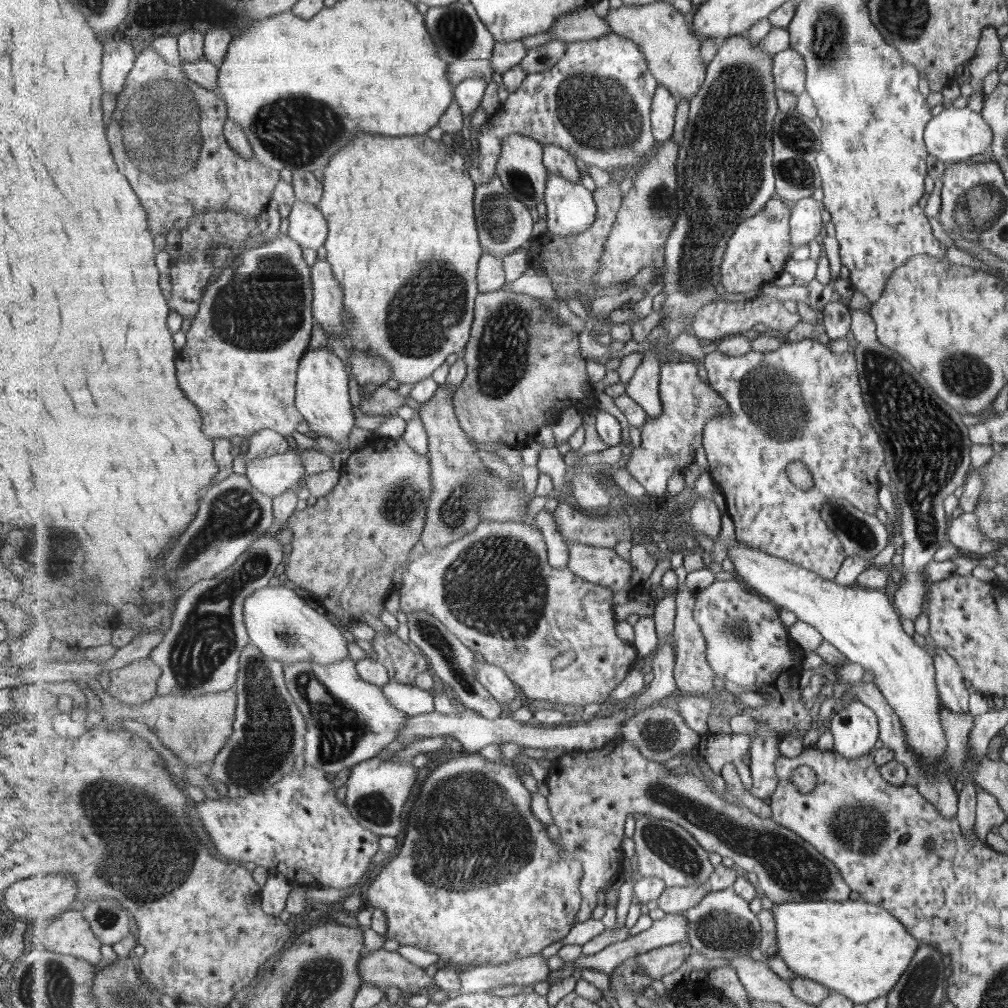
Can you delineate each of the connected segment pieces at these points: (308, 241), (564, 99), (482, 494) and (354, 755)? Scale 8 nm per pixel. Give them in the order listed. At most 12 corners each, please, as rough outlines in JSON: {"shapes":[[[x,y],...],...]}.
{"shapes":[[[290,205],[286,235],[303,251],[326,246],[328,222],[319,206]],[[613,32],[568,43],[477,136],[477,185],[503,141],[563,147],[611,178],[656,147],[657,80]],[[440,385],[419,408],[430,440],[423,544],[447,546],[483,522],[476,454]],[[351,658],[295,662],[305,762],[336,774],[377,756],[409,716]]]}

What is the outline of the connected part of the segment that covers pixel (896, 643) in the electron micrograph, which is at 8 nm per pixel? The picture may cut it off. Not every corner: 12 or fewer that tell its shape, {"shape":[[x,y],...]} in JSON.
{"shape":[[737,538],[735,573],[873,674],[929,775],[945,774],[933,658],[877,589]]}

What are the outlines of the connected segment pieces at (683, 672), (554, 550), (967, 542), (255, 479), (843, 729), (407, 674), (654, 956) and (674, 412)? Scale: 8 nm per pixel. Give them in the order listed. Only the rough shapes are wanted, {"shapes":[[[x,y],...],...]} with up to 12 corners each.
{"shapes":[[[674,568],[678,588],[674,676],[680,692],[709,696],[714,667],[694,620],[697,592]],[[552,513],[535,519],[546,538],[549,566],[568,567],[571,550]],[[954,513],[948,542],[963,552],[989,554],[999,546],[979,531],[975,513]],[[300,451],[245,459],[246,475],[275,498],[296,489],[307,468]],[[859,700],[827,721],[845,758],[873,753],[877,714]],[[396,631],[375,633],[374,657],[391,680],[415,685],[429,660]],[[687,941],[638,955],[653,980],[681,968],[693,952]],[[692,359],[663,362],[663,414],[641,428],[628,472],[664,496],[727,400]]]}

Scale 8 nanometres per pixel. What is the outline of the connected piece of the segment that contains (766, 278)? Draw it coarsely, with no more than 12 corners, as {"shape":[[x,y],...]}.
{"shape":[[771,199],[723,257],[726,292],[775,280],[794,249],[792,209]]}

